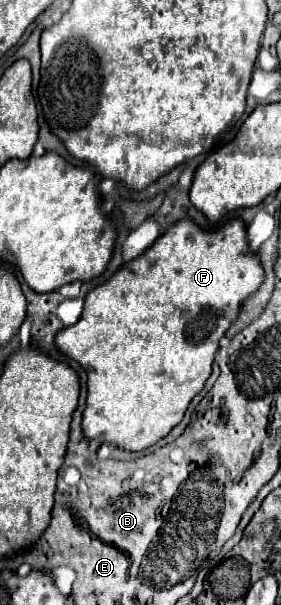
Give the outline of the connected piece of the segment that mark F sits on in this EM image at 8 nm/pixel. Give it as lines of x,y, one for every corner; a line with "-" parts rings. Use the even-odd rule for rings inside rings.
234,218
234,220
226,222
216,232
204,232
192,220
180,220
180,222
172,224
164,234
160,234
158,240
144,254
140,254
132,262
124,264
110,280
106,280
104,284
90,290
88,296
86,296
84,312
82,312
80,320
76,324
68,326
68,328
62,328
56,334
56,340
54,340
58,350
64,352
68,358
76,360
86,370
86,376
88,376
88,396
86,396
86,408
84,408
84,414
82,414
84,438
86,440
98,438
102,444
114,444
120,450
138,452
138,450
150,448
152,444
156,444
158,440
168,436
168,432
184,418
184,412
186,412
190,400
204,388
206,380
210,378
214,354
218,350
218,340
226,334
230,322
236,318
240,304
260,288
262,280
264,280
264,270
260,266
260,260
258,260
256,252
250,252
250,248
248,248
246,226
244,226
244,222
240,218

